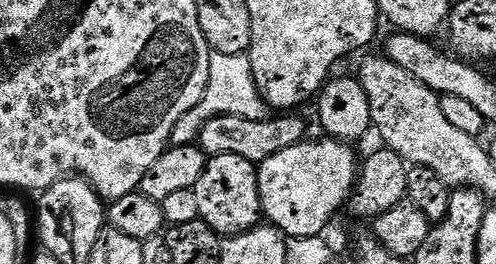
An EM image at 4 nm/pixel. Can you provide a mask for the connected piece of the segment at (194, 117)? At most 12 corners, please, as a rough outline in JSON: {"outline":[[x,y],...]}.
{"outline":[[212,52],[209,83],[193,110],[174,125],[170,142],[194,144],[211,118],[235,114],[260,121],[250,58]]}

